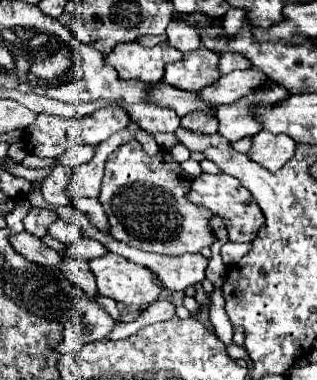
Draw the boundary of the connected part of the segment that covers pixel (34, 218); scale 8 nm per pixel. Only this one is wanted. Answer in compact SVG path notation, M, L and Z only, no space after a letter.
M30 207L26 219L24 219L24 231L30 235L38 235L42 239L46 235L46 227L58 219L58 213L52 209L40 209L40 207Z

